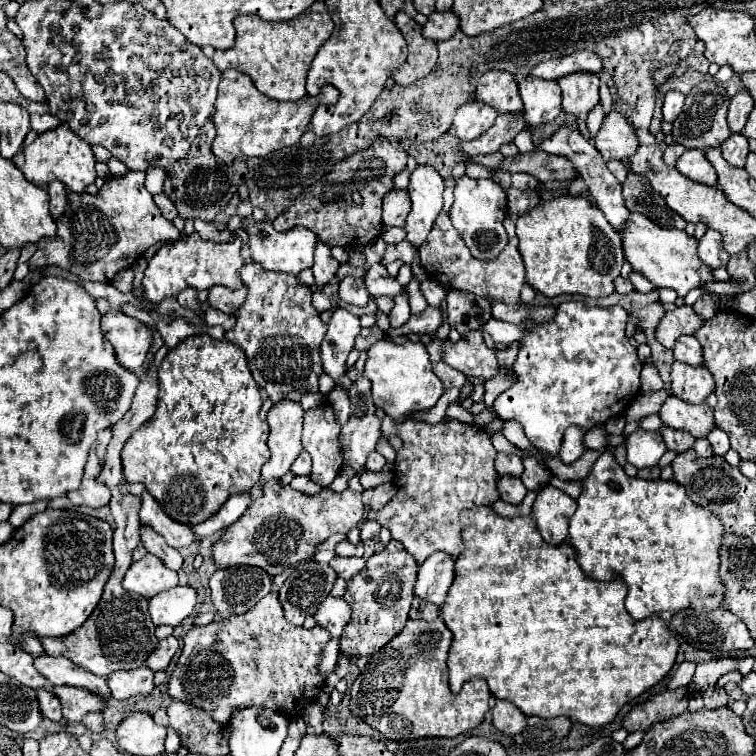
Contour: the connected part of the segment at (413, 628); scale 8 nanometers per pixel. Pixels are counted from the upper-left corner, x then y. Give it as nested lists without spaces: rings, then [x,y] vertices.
[[[435,618],[433,622],[427,620],[407,620],[407,626],[403,632],[399,632],[389,644],[385,644],[377,654],[373,654],[367,662],[367,666],[361,670],[357,680],[351,686],[351,714],[361,716],[363,722],[367,722],[371,728],[379,730],[389,740],[413,740],[423,736],[445,736],[453,738],[459,736],[471,728],[475,728],[485,712],[489,710],[489,698],[491,692],[483,688],[483,680],[471,680],[463,686],[459,694],[451,694],[447,686],[447,652],[451,648],[453,634],[443,622],[443,618]]]

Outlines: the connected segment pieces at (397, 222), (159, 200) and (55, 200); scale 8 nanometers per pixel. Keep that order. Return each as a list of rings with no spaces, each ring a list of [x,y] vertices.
[[[391,190],[383,198],[383,224],[385,226],[405,226],[405,218],[409,214],[411,200],[405,190]]]
[[[161,192],[161,194],[153,196],[153,198],[155,198],[157,208],[161,210],[161,214],[163,214],[167,220],[175,220],[175,218],[177,218],[177,210],[175,210],[173,202],[167,198],[167,194],[165,194],[165,192]]]
[[[53,180],[53,182],[49,182],[49,190],[47,192],[51,196],[49,212],[51,212],[53,218],[59,218],[63,214],[65,206],[67,206],[67,190],[65,190],[65,186],[59,180]]]

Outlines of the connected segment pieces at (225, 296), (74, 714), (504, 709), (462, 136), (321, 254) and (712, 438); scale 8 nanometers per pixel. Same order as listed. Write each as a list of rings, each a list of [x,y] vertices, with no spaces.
[[[213,286],[209,292],[209,304],[227,314],[233,314],[245,302],[245,298],[247,298],[247,286],[239,290],[231,290],[225,286]]]
[[[55,686],[53,694],[61,698],[63,718],[69,722],[81,722],[89,712],[103,712],[109,704],[109,700],[101,698],[99,694],[75,686]]]
[[[497,700],[491,708],[491,718],[493,726],[503,734],[519,734],[527,726],[527,716],[509,700]]]
[[[473,100],[473,102],[467,102],[465,106],[459,106],[457,114],[453,118],[455,136],[459,140],[473,140],[473,138],[481,136],[485,130],[489,130],[493,126],[493,122],[497,118],[497,114],[493,114],[493,112],[497,112],[497,110],[491,110],[481,100]]]
[[[319,242],[315,246],[315,264],[311,268],[313,276],[315,276],[315,284],[321,288],[327,282],[331,282],[335,278],[335,274],[337,274],[337,268],[339,268],[339,262],[331,256],[329,246]]]
[[[713,428],[713,430],[707,434],[707,440],[711,442],[713,452],[715,452],[717,456],[725,456],[725,452],[729,450],[729,438],[727,438],[727,434],[725,434],[723,430],[719,430],[719,428]]]

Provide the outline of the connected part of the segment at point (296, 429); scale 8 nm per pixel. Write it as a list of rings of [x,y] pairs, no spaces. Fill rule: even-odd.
[[[281,400],[273,404],[273,408],[267,414],[267,424],[271,428],[269,432],[269,450],[271,458],[263,466],[261,480],[249,490],[251,502],[261,498],[263,486],[271,478],[281,478],[291,470],[291,464],[303,450],[301,446],[301,428],[303,428],[303,408],[299,402]]]

